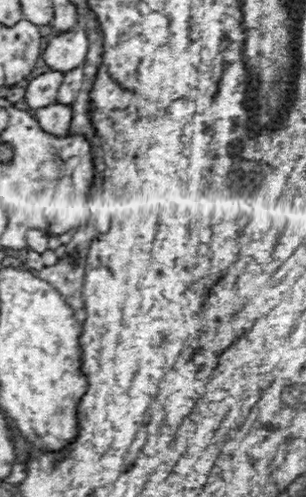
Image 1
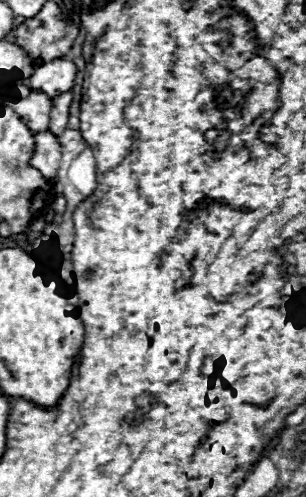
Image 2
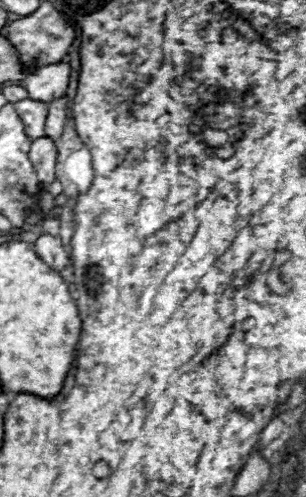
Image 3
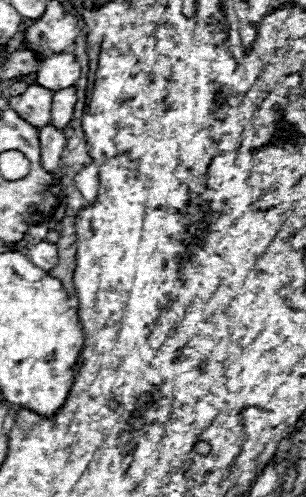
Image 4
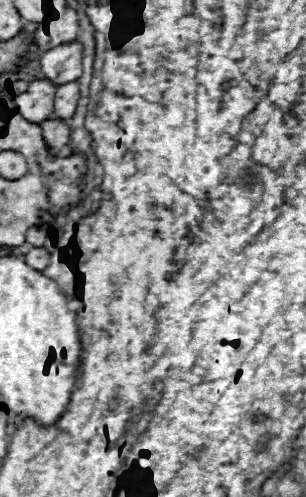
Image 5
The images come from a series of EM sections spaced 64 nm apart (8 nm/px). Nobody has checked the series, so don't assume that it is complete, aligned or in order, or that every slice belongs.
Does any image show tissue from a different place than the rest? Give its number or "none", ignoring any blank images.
none

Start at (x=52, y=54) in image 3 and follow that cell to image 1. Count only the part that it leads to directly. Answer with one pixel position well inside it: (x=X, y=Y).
(x=66, y=15)

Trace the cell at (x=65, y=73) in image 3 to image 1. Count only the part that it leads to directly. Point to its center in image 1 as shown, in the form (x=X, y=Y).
(x=68, y=50)

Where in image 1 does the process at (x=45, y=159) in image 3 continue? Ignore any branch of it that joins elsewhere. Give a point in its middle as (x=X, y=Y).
(x=56, y=118)

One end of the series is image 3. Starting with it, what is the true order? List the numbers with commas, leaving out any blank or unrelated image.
3, 2, 4, 5, 1

